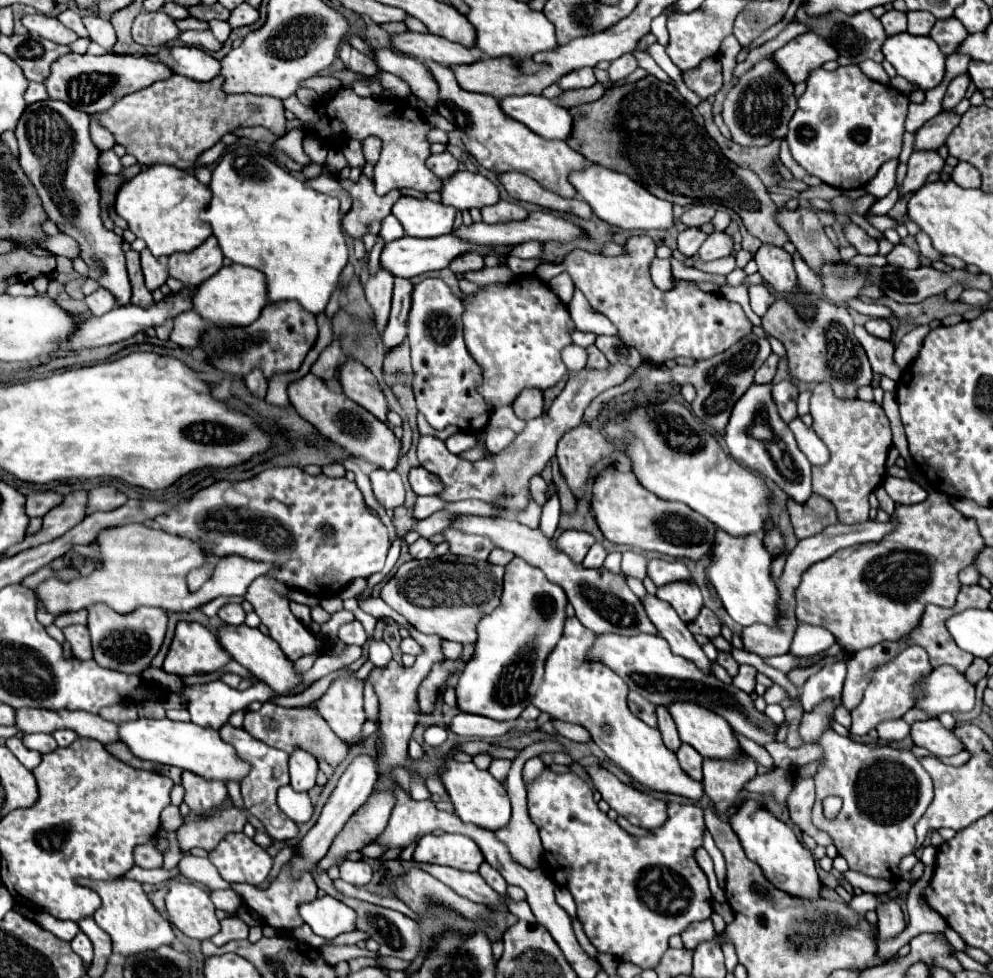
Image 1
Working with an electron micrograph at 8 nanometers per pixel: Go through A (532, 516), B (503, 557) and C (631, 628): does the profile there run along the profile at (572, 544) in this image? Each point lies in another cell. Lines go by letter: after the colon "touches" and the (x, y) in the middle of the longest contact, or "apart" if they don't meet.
A: apart
B: apart
C: touches (567, 554)

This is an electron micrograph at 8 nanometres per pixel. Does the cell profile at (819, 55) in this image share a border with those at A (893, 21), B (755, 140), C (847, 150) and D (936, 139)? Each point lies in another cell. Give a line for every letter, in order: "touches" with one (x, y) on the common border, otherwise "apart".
A: apart
B: touches (782, 70)
C: touches (811, 71)
D: apart

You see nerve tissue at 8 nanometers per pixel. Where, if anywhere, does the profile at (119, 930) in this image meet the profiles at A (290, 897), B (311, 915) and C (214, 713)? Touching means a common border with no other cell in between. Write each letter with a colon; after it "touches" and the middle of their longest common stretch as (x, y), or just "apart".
A: apart
B: apart
C: apart

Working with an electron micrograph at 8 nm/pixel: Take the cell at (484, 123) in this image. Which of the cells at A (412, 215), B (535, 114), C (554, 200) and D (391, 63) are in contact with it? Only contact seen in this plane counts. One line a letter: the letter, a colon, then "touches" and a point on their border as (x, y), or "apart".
A: apart
B: touches (527, 126)
C: touches (538, 183)
D: touches (432, 81)

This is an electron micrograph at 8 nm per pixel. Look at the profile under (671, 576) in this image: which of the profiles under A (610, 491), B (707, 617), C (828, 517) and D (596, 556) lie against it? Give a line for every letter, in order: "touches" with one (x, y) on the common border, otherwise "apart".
A: touches (671, 558)
B: apart
C: apart
D: apart

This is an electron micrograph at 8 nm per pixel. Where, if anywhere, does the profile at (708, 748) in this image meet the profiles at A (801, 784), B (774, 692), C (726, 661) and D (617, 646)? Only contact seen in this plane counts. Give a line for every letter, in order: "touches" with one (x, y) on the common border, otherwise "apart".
A: apart
B: apart
C: apart
D: touches (707, 708)

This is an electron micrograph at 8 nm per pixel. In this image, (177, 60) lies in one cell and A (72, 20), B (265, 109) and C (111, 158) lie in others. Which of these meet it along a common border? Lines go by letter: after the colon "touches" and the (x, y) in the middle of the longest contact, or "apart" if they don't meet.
A: apart
B: touches (193, 78)
C: apart

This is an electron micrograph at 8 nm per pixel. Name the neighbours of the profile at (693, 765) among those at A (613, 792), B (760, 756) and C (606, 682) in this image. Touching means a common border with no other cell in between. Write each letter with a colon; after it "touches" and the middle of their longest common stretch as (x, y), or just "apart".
A: apart
B: apart
C: touches (684, 772)

